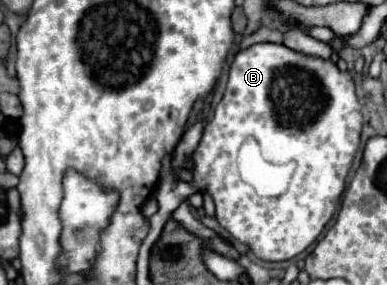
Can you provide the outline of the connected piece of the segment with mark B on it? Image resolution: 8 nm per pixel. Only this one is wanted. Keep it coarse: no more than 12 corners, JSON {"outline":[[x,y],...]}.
{"outline":[[234,55],[192,155],[218,223],[288,261],[338,207],[352,73]]}

